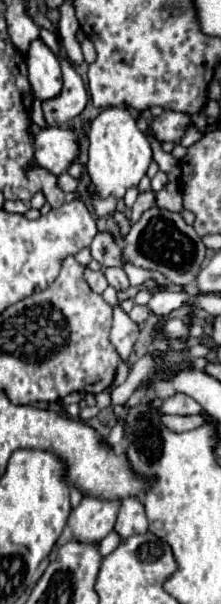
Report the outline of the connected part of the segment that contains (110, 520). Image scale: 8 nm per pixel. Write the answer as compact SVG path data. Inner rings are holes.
M84 497L82 503L72 509L68 527L72 537L80 543L100 543L116 523L120 501L102 501L96 497Z

